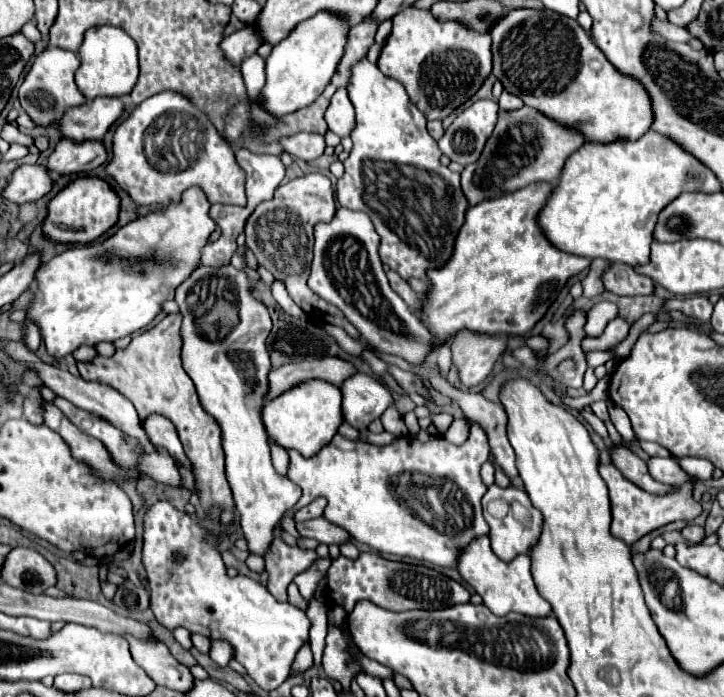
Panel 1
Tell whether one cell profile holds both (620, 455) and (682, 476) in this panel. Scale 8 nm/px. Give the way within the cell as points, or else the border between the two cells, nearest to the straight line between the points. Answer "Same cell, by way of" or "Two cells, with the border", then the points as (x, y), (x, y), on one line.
Two cells, with the border (647, 462), (649, 473), (651, 474), (651, 477), (653, 477), (653, 479), (656, 479), (661, 483), (676, 486)

